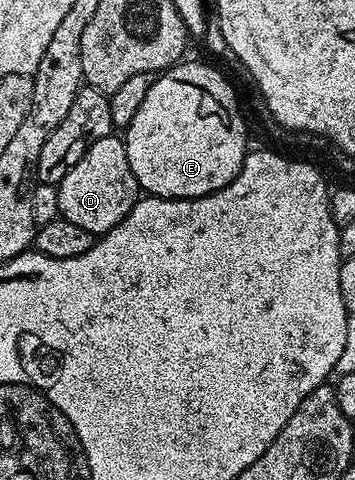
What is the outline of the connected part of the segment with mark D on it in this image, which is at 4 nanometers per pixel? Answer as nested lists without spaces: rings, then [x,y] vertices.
[[[117,136],[95,140],[95,144],[91,144],[91,148],[87,148],[87,152],[83,152],[80,160],[70,168],[67,176],[63,176],[57,186],[57,195],[60,217],[71,220],[71,224],[79,224],[79,228],[87,228],[87,232],[95,236],[115,228],[115,224],[122,222],[139,201],[139,187],[127,160],[124,141]]]

